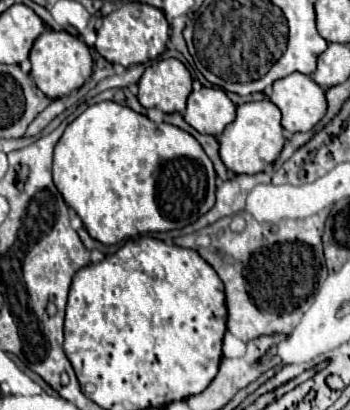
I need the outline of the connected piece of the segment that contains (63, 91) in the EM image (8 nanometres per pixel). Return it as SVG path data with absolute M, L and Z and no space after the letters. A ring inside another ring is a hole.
M43 31L37 41L33 43L33 49L31 49L31 77L35 81L35 85L49 97L49 99L55 99L55 97L65 97L73 91L77 91L89 77L91 77L91 71L93 71L93 59L91 59L91 53L89 53L89 47L79 41L77 37L65 33L65 31Z

